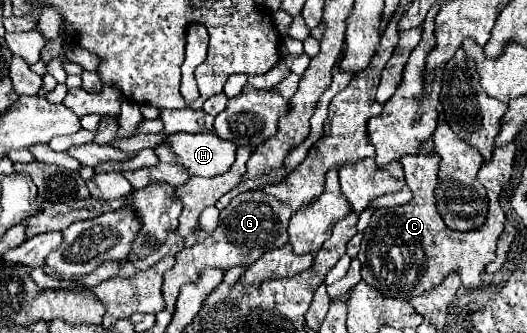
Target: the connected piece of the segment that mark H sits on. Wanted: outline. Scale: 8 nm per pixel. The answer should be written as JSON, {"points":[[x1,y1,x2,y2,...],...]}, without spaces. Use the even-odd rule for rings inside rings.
{"points":[[176,132,176,134,168,134,164,138,164,144,178,156,178,164,184,166,190,176,206,176,206,178,212,178,212,176,224,174,224,170,228,170,232,166,234,154,236,154,236,144,234,142,220,140,212,132,208,132,208,134]]}

